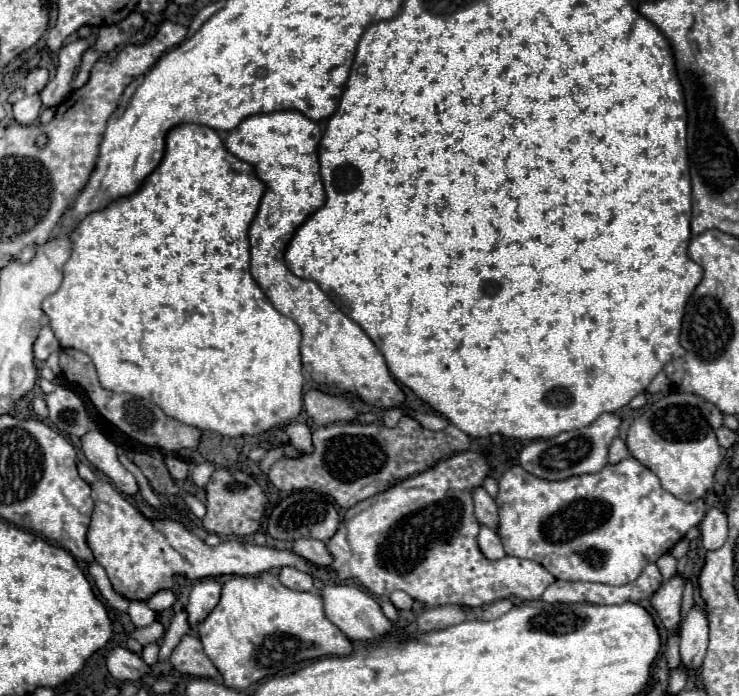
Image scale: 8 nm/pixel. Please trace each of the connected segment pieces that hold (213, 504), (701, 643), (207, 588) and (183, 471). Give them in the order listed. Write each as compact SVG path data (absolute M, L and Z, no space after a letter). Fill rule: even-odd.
M218 467L206 485L206 515L204 529L216 535L236 535L246 537L254 535L260 529L262 515L266 511L268 497L262 487L244 471L228 471L226 467Z
M694 605L680 627L680 657L686 669L698 669L708 649L708 617L706 609Z
M200 579L190 593L190 601L186 605L190 625L196 625L208 617L208 613L218 605L222 593L222 585L216 579Z
M168 455L168 457L166 457L166 467L168 467L170 475L172 475L176 481L184 481L184 479L188 477L188 471L190 471L188 463L182 461L182 459L176 457L176 455Z

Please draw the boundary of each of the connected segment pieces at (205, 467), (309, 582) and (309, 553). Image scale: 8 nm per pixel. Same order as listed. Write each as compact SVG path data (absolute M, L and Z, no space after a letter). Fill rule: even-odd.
M204 461L204 463L198 463L198 465L194 465L194 467L192 467L190 477L192 477L192 481L194 481L198 487L204 487L204 485L208 483L208 479L210 479L212 471L214 471L214 465Z
M282 567L278 573L278 579L284 587L294 589L294 591L310 591L314 587L314 579L302 571L296 571L292 567Z
M300 539L300 541L294 541L292 543L292 551L302 555L304 559L308 559L310 563L318 565L318 567L326 567L330 565L332 557L330 553L326 551L326 545L324 541L316 541L316 539Z

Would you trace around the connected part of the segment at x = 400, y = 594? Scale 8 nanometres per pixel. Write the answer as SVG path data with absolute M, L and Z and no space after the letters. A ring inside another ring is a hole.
M394 591L392 595L390 595L390 601L392 601L392 605L398 609L398 611L408 611L410 607L412 607L412 597L408 597L404 591Z

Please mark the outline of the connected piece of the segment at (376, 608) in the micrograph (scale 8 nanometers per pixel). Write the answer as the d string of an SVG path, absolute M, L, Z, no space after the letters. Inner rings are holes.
M324 585L320 589L320 597L324 603L324 613L326 617L352 641L372 641L382 637L392 629L392 621L384 617L380 605L364 593L360 587L354 585Z

